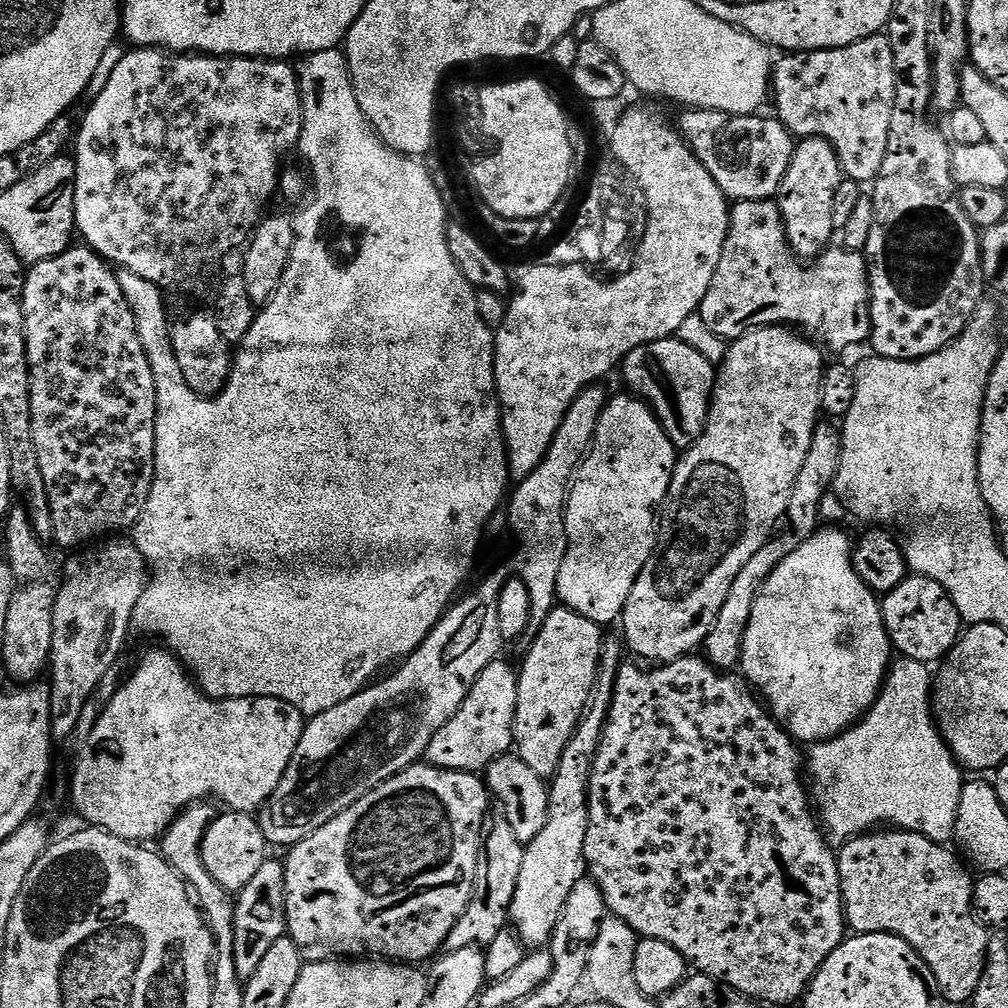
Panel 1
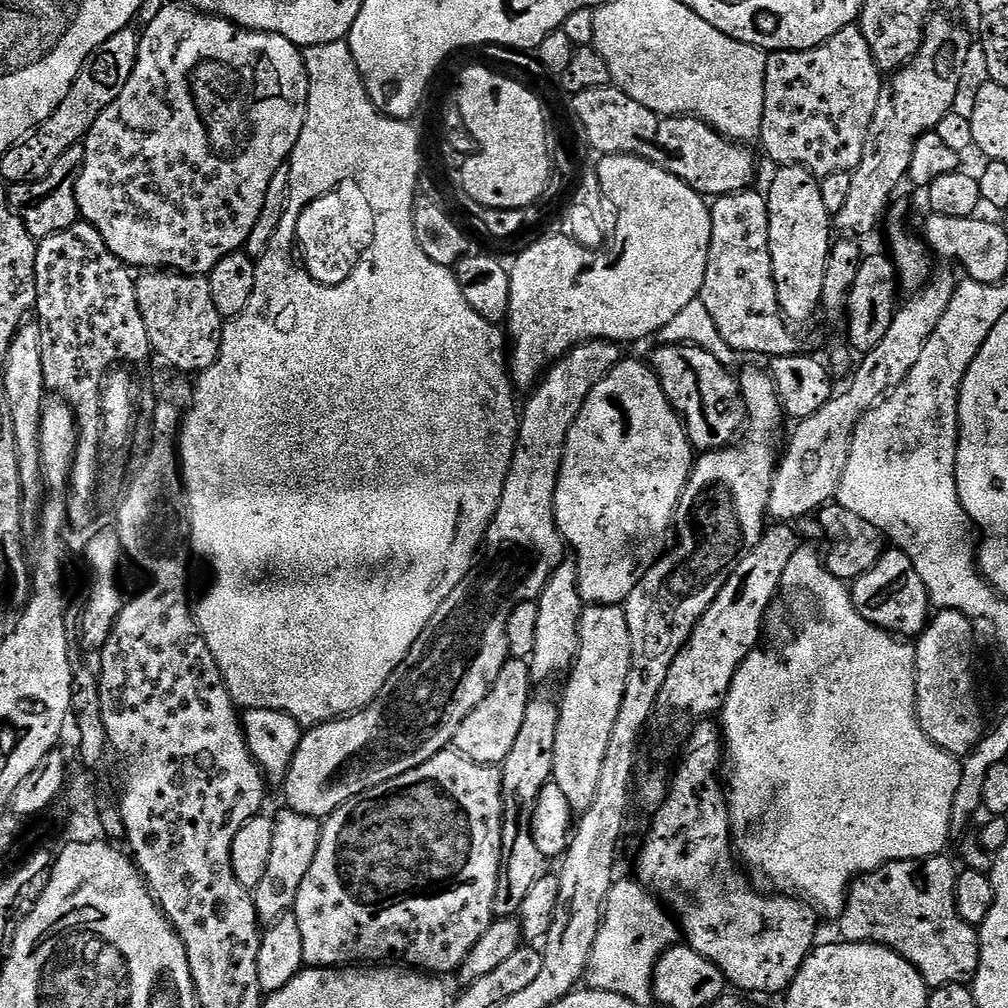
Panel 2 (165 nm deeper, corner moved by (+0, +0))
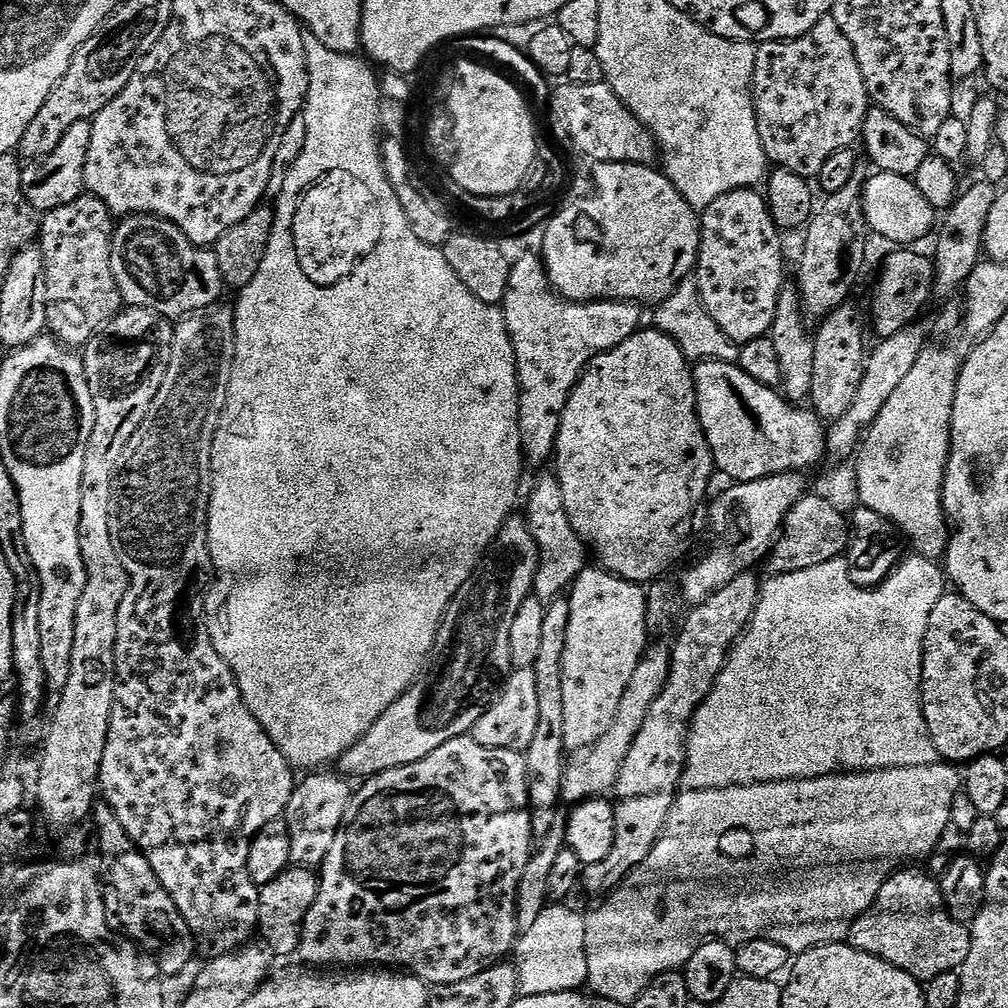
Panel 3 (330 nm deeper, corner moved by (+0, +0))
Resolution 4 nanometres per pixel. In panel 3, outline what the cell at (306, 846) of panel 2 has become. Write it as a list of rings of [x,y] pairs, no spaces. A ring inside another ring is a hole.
[[[328,770],[305,775],[308,777],[301,779],[292,792],[282,819],[288,823],[290,830],[290,858],[293,865],[319,869],[326,854],[330,854],[330,846],[334,846],[334,838],[342,826],[348,803],[354,795],[353,785],[348,785],[351,783],[343,775],[335,775],[331,776]]]

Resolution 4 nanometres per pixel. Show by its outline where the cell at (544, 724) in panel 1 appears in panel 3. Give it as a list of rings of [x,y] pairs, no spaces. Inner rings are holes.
[[[555,475],[540,476],[532,489],[527,489],[528,514],[526,521],[530,534],[540,552],[540,564],[537,566],[536,577],[532,583],[534,595],[545,602],[563,597],[584,573],[590,560],[590,553],[580,536],[570,526],[570,514],[566,514],[566,502],[562,502],[562,486]]]

